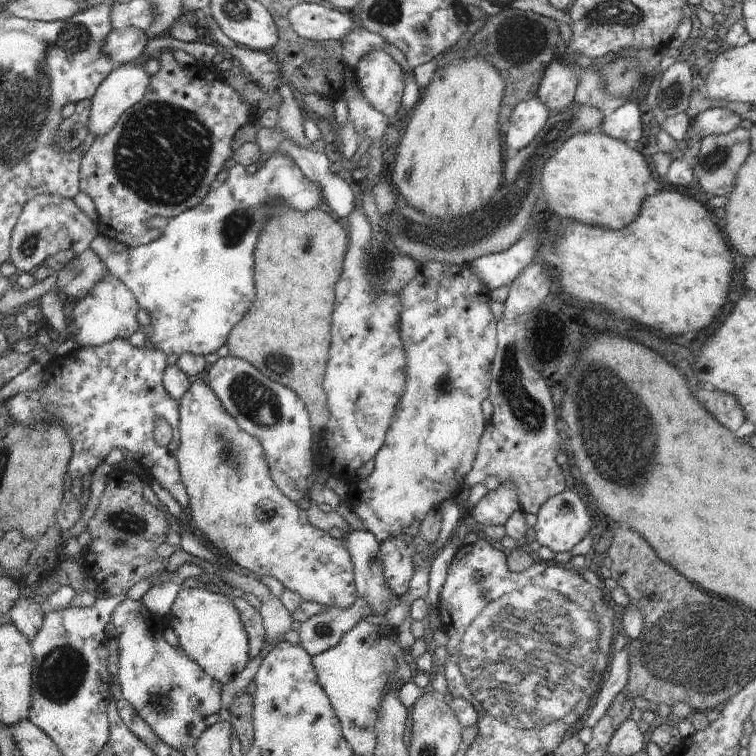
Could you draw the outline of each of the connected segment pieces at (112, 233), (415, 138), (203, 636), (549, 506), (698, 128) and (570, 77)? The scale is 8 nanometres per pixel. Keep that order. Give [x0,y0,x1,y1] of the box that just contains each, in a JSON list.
[[79,51,253,248],[392,58,504,220],[169,587,250,685],[535,486,592,552],[686,107,741,140],[537,58,578,111]]

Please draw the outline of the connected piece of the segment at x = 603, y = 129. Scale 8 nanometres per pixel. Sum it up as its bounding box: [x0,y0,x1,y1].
[598,98,641,145]

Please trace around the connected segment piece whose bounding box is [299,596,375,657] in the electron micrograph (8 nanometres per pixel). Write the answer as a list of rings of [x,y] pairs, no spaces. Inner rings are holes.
[[[360,596],[350,609],[322,608],[321,613],[310,617],[300,627],[299,644],[312,657],[335,647],[342,640],[343,634],[354,628],[363,616],[375,614],[374,606]]]

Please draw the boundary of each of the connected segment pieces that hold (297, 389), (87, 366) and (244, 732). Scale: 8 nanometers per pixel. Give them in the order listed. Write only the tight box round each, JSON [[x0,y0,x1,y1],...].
[[227,205,349,433],[5,338,189,512],[228,692,254,754]]

